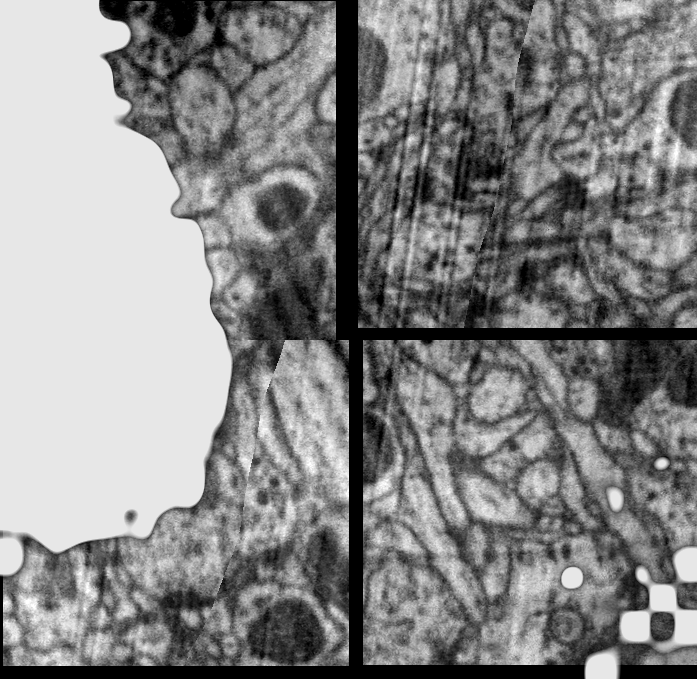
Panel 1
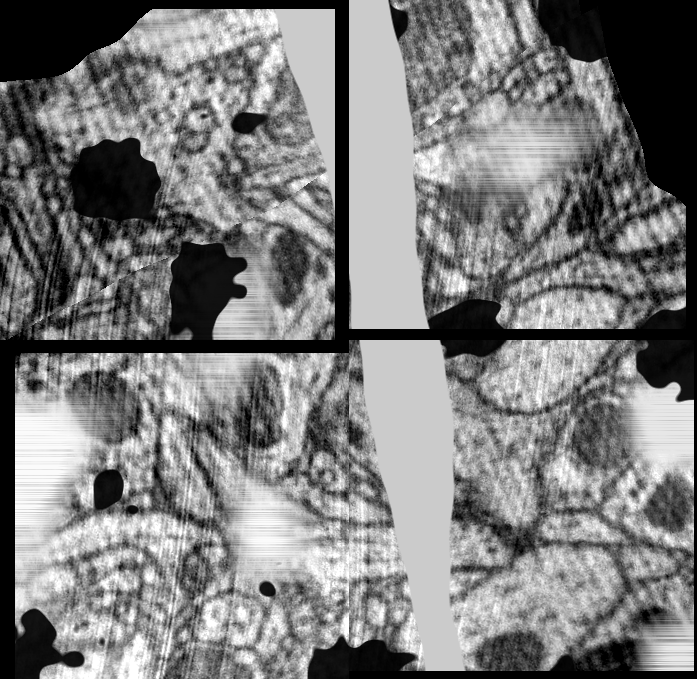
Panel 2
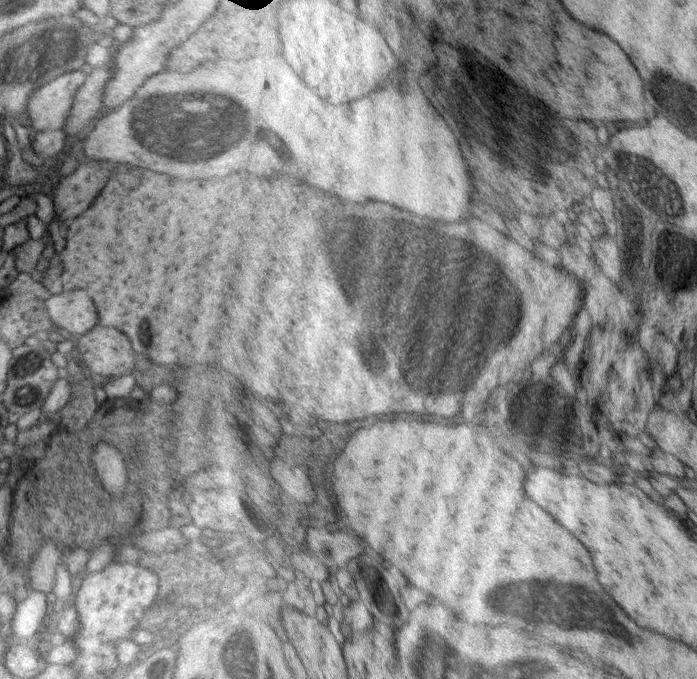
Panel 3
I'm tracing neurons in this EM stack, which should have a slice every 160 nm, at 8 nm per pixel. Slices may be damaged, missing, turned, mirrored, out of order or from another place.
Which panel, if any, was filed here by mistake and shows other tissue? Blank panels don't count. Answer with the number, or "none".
3

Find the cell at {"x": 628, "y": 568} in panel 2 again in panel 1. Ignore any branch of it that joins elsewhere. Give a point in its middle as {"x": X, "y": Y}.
{"x": 231, "y": 65}

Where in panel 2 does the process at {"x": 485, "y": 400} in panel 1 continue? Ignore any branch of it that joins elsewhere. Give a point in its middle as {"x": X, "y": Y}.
{"x": 348, "y": 574}

